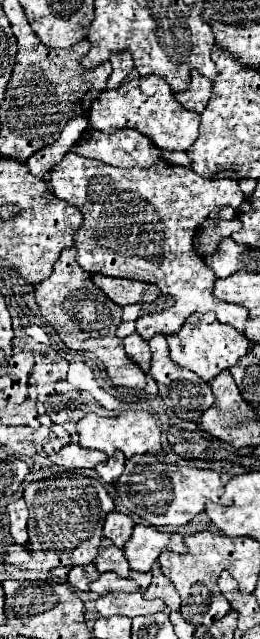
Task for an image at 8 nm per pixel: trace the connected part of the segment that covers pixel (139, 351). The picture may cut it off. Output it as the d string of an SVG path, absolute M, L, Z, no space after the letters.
M137 332L131 334L131 336L127 336L123 340L123 344L125 344L127 356L131 360L135 360L145 372L149 372L149 368L151 368L151 350L149 350L149 344L143 338L139 338Z

